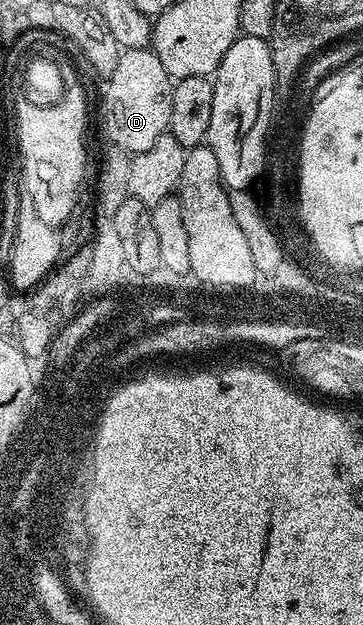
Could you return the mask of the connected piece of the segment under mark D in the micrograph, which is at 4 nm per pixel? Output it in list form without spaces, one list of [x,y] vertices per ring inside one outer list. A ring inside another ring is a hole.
[[[153,48],[124,49],[119,52],[116,59],[116,71],[112,71],[110,77],[105,78],[106,90],[102,93],[102,121],[106,124],[106,133],[111,137],[117,148],[131,155],[140,151],[148,151],[156,139],[160,139],[170,128],[170,116],[172,115],[172,91],[174,81],[164,71],[164,63],[160,63]]]

